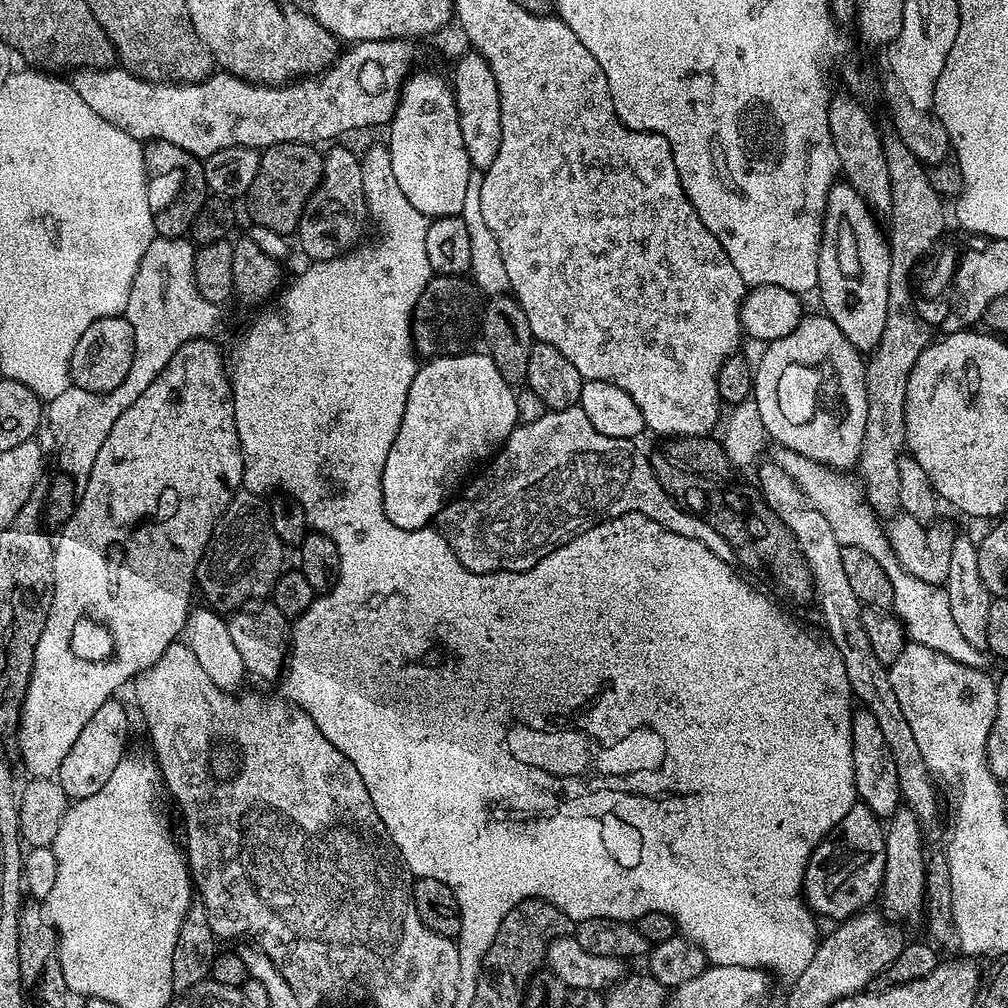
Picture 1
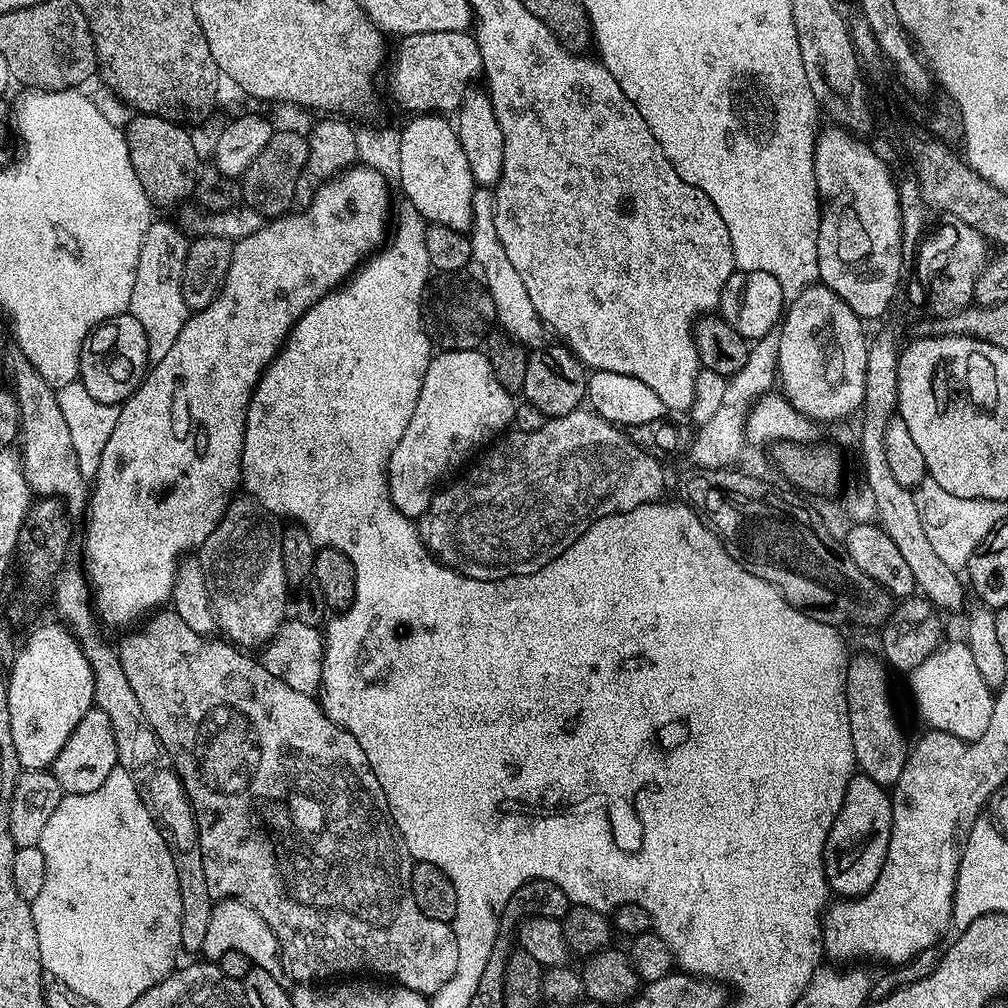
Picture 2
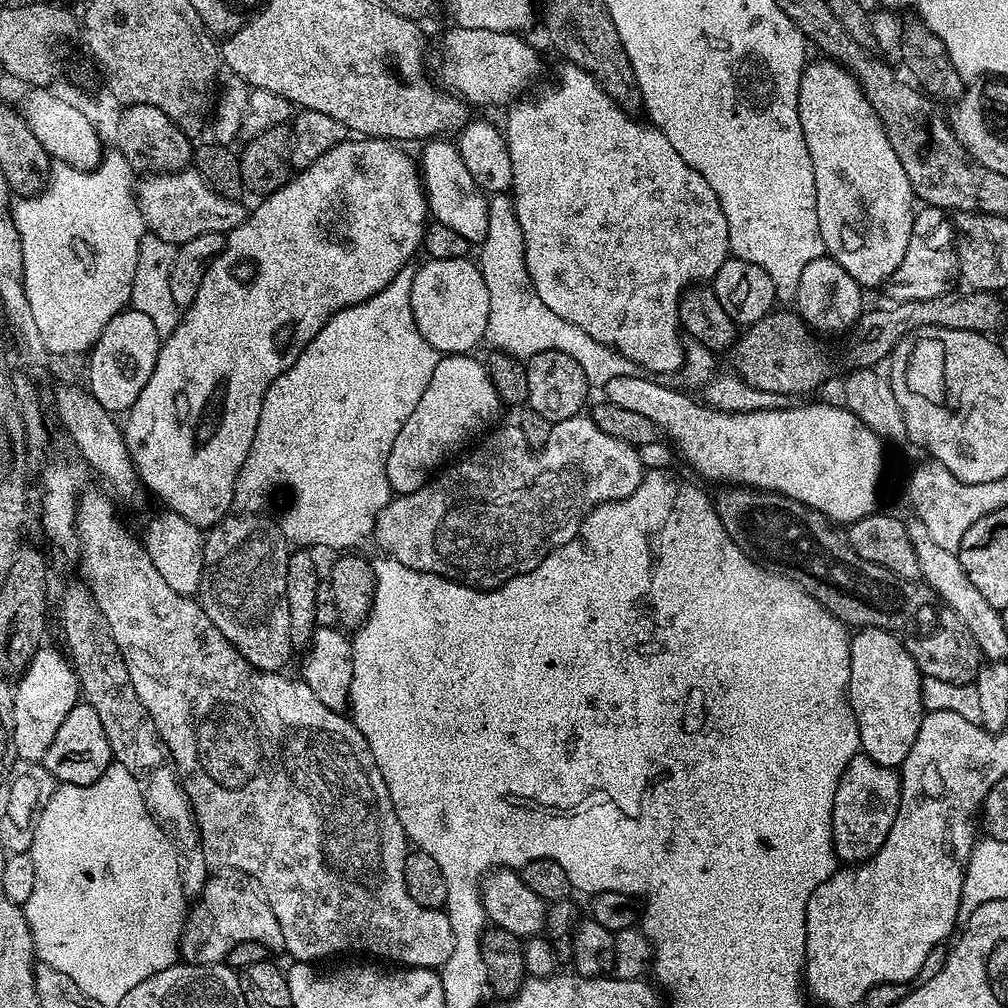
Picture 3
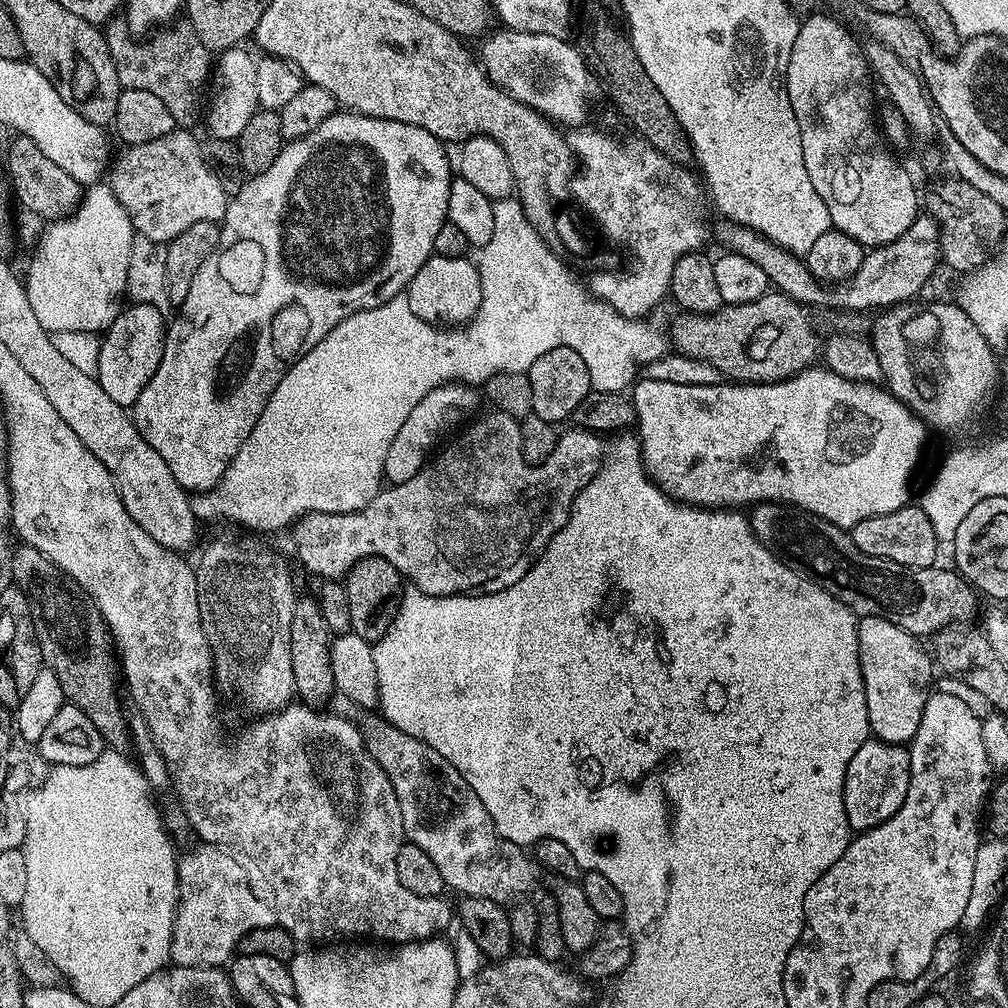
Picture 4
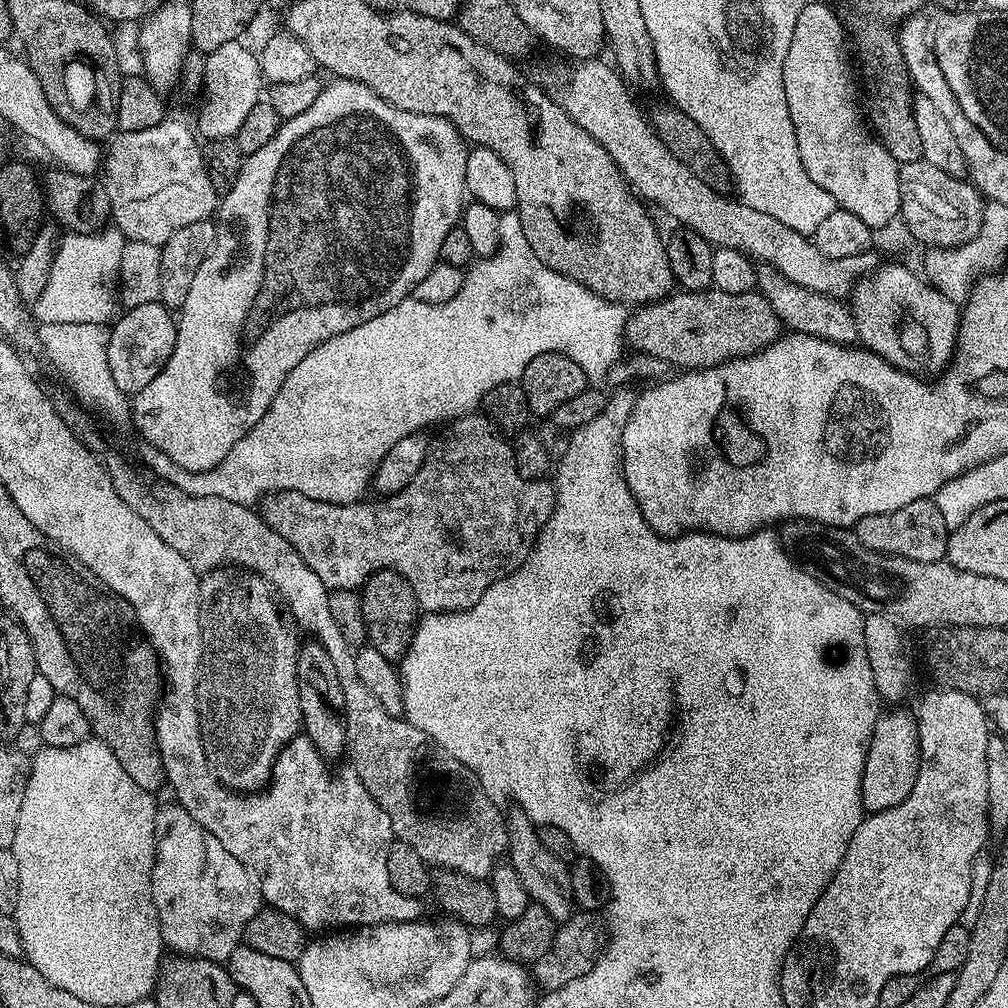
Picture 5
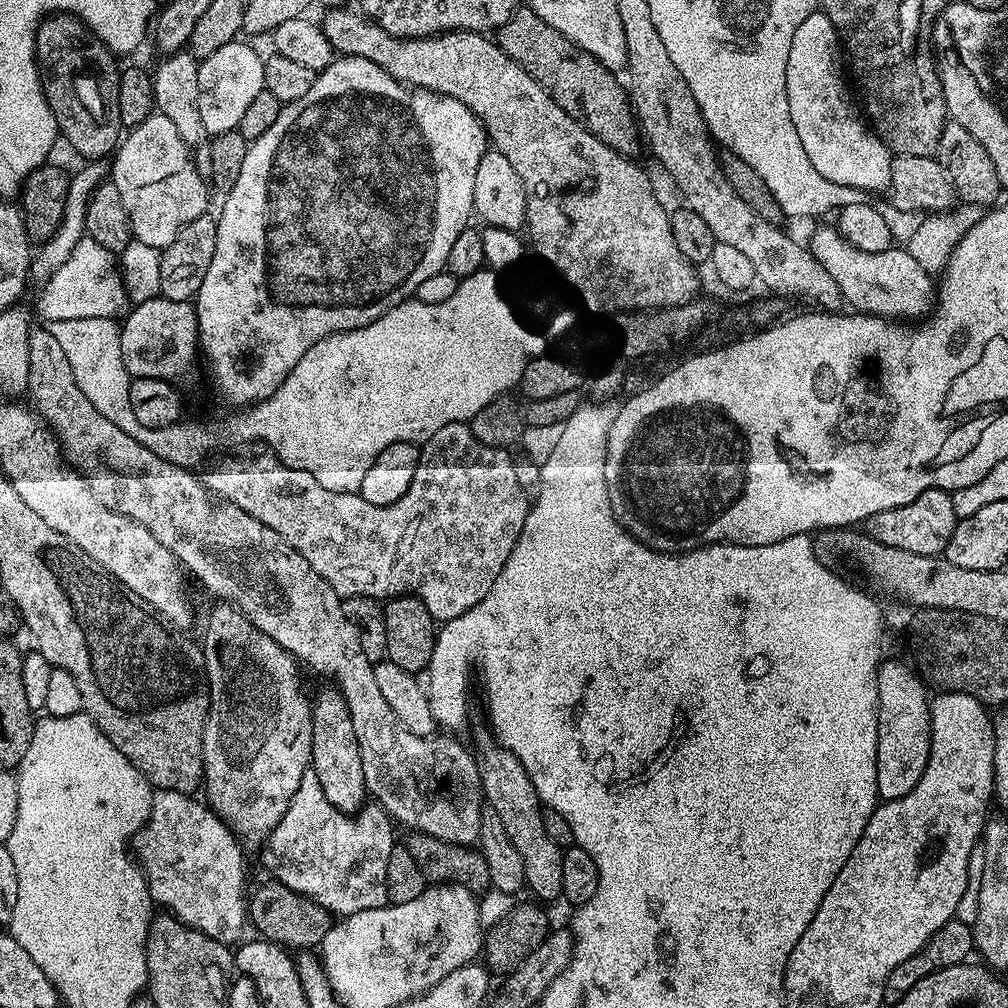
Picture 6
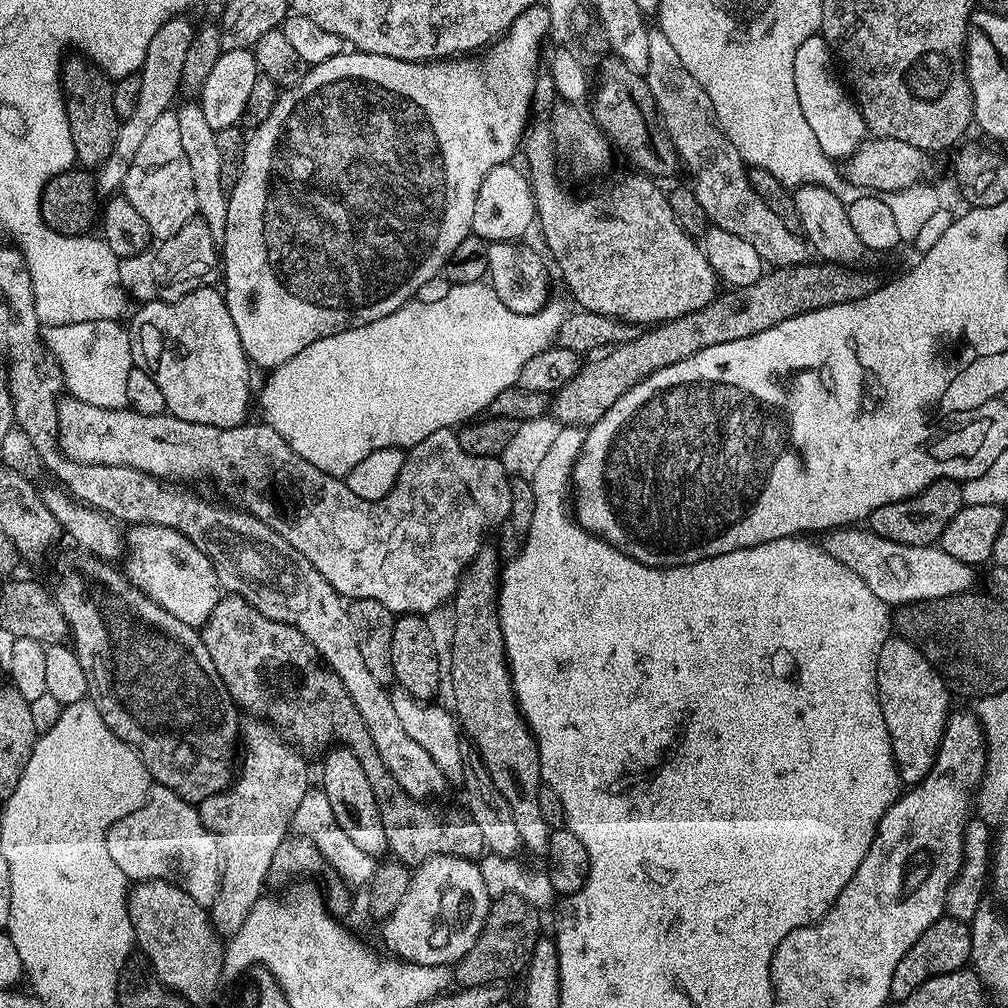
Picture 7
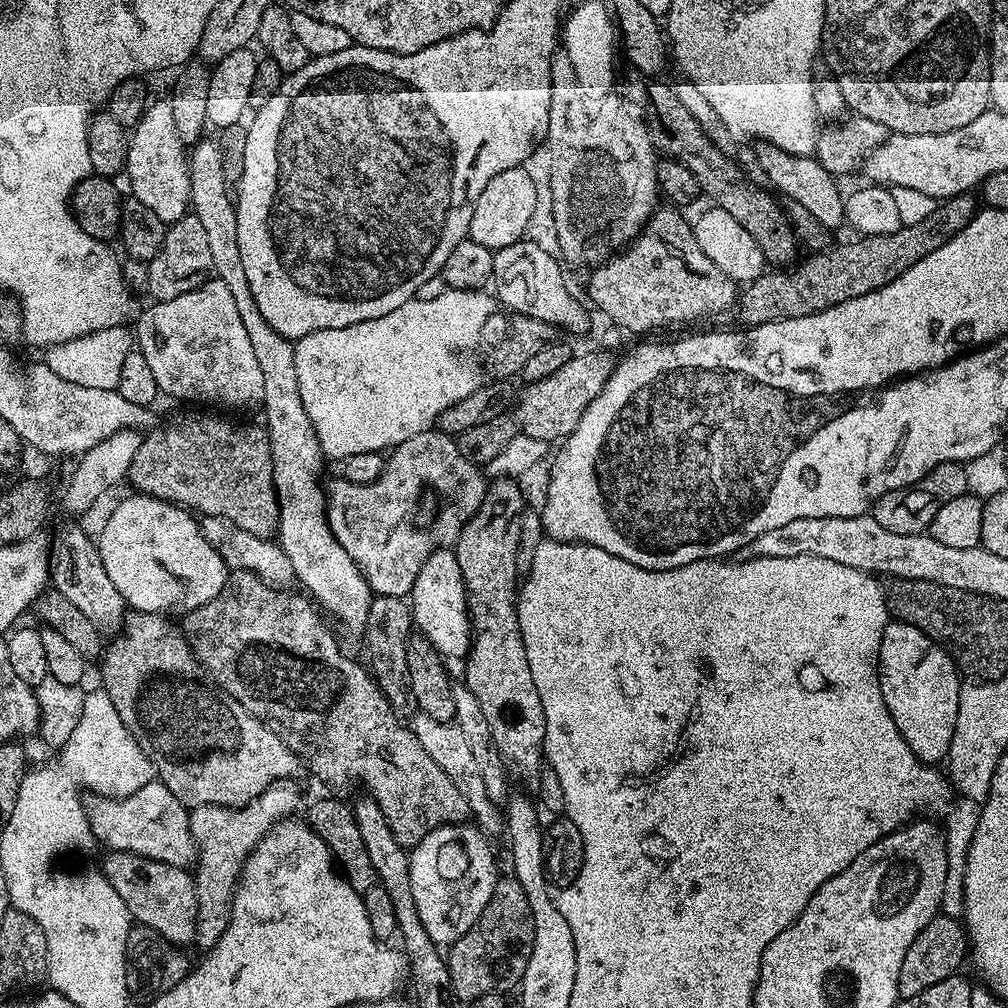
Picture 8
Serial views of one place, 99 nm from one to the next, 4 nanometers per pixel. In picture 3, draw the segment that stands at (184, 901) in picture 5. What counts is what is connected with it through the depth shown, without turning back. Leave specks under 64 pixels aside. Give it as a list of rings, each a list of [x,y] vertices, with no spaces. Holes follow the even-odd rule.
[[[229,871],[224,876],[209,875],[202,894],[195,897],[190,911],[184,921],[184,933],[180,936],[179,959],[185,964],[219,964],[230,954],[238,942],[258,942],[266,946],[269,953],[284,952],[282,926],[278,926],[278,918],[274,918],[274,910],[270,910],[270,902],[266,902],[263,892],[251,876]]]

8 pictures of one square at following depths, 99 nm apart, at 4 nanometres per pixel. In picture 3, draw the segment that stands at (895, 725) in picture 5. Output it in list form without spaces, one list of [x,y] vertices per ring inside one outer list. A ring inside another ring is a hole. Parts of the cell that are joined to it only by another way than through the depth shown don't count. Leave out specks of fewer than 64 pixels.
[[[863,754],[850,758],[846,770],[842,770],[838,790],[834,790],[832,844],[836,848],[837,861],[851,866],[870,859],[886,842],[899,805],[900,773],[897,769],[878,766]]]

